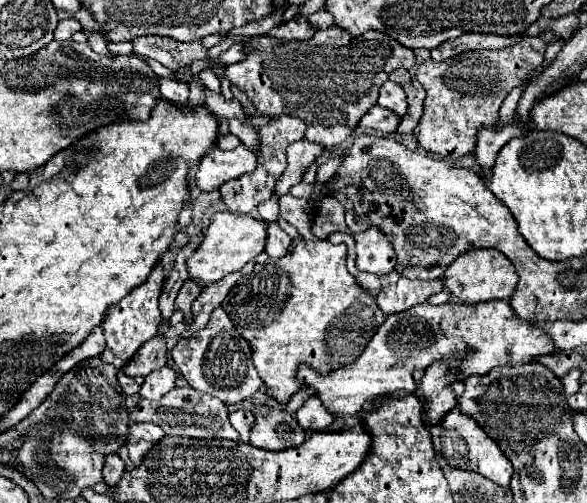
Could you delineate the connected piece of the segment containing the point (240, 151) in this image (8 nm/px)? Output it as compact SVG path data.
M244 145L232 151L212 147L198 165L196 185L202 191L218 191L220 185L224 185L226 181L254 173L252 169L256 169L256 165L258 165L256 153L252 153Z

